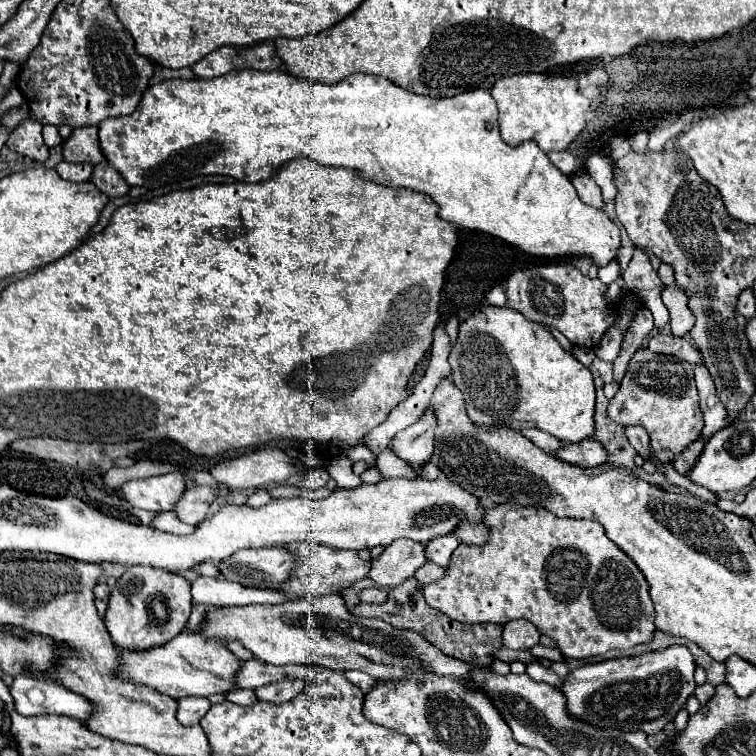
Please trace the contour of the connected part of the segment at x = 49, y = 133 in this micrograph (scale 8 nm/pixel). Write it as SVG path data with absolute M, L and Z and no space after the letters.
M45 125L42 129L42 136L48 147L62 143L62 137L58 135L58 127L54 127L54 125Z

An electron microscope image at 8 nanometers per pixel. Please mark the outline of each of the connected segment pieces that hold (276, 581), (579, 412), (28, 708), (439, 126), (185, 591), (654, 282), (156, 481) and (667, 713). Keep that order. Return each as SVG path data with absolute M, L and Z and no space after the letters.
M258 547L236 551L224 563L218 563L218 571L224 579L244 587L274 589L288 579L294 563L284 547Z
M484 305L472 313L460 325L450 365L452 381L464 395L468 417L480 427L510 427L516 431L536 427L564 443L578 443L594 431L594 381L590 369L562 349L544 325L530 321L510 307Z
M16 677L10 685L10 693L20 715L68 715L78 721L92 717L94 707L82 695L72 695L66 687L32 677Z
M232 71L228 75L216 77L216 79L166 79L158 85L152 85L144 91L136 111L132 115L124 115L124 117L112 117L112 119L104 119L100 125L100 141L102 141L102 153L108 159L108 163L134 187L134 185L142 185L148 189L156 189L156 187L164 187L170 185L174 181L180 179L190 179L196 177L194 171L198 175L228 175L234 177L238 181L246 181L246 183L258 183L260 179L268 179L268 175L272 175L274 169L278 169L280 165L298 159L298 157L306 157L318 165L328 165L328 167L352 167L362 171L364 177L382 183L386 187L400 187L400 185L408 185L414 191L422 191L426 195L430 195L434 199L434 203L440 207L438 209L438 217L448 221L448 223L456 223L456 227L462 229L474 229L474 231L482 231L488 233L492 237L498 237L530 255L546 255L546 257L556 257L556 255L590 255L594 265L606 265L610 259L614 259L618 255L618 247L620 247L620 229L608 219L608 215L600 209L588 207L580 201L570 177L566 177L564 173L560 173L548 159L548 155L544 151L540 151L536 147L534 141L524 141L516 147L508 145L502 141L500 133L498 133L498 121L496 121L496 101L492 99L492 95L488 91L468 91L464 95L456 95L456 97L448 97L448 99L432 99L432 97L422 97L416 95L412 91L404 91L402 87L396 87L394 83L390 83L390 79L378 77L378 75L368 75L368 73L352 73L352 77L340 79L332 85L324 85L320 81L308 81L308 79L300 79L294 77L286 71Z
M136 565L128 567L128 571L118 579L116 587L112 589L104 623L116 647L124 647L128 651L142 651L176 637L184 629L190 611L190 583L182 575Z
M640 249L634 251L634 257L632 257L628 269L622 273L622 279L628 285L628 289L634 291L642 299L642 303L652 311L656 327L664 329L670 323L668 309L664 307L664 303L660 299L664 285L662 285L658 273L652 269L650 259L644 251L640 251Z
M180 473L132 479L122 483L118 491L122 499L136 509L170 511L184 493L184 479Z
M684 645L642 653L636 657L608 659L574 669L564 679L560 691L566 695L568 715L576 721L618 731L644 731L654 735L662 731L692 695L694 657Z

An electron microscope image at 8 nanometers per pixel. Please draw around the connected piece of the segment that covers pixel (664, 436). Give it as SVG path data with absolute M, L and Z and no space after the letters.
M646 347L638 349L628 363L618 393L608 405L608 417L614 417L616 423L624 423L626 427L644 427L650 435L654 457L668 457L672 461L690 443L698 441L704 429L692 365L672 355L656 355Z

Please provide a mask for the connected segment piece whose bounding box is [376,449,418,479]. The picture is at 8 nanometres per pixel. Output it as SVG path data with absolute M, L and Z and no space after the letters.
M384 449L382 453L378 453L376 467L378 467L382 479L388 479L388 477L408 477L408 479L412 479L412 477L418 475L418 471L414 467L406 467L406 463L400 463L400 459L390 453L390 449Z

